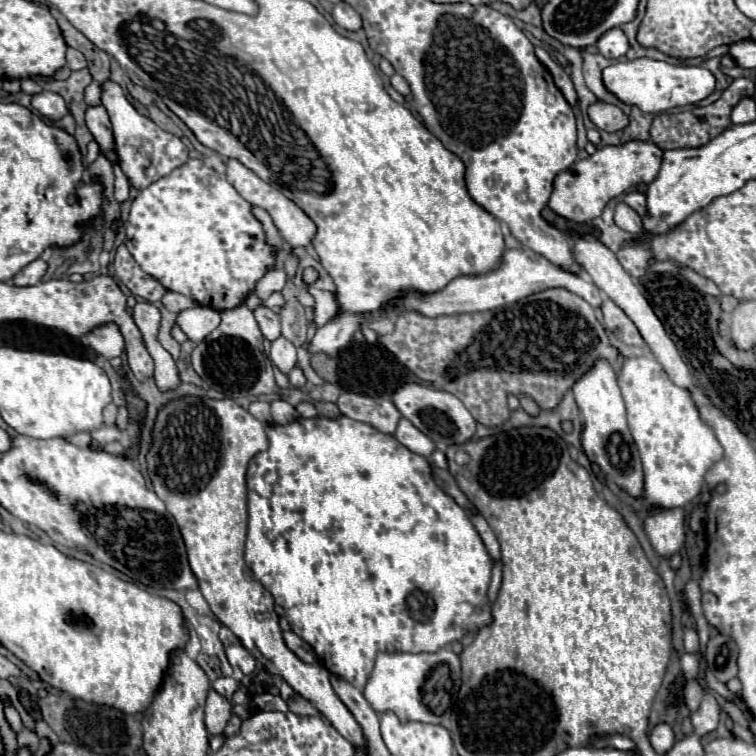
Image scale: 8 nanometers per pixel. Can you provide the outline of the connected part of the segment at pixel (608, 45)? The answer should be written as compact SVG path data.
M613 28L613 30L605 32L605 34L599 38L597 48L599 48L599 52L601 52L605 58L617 60L617 58L621 58L621 56L627 54L629 42L627 42L627 36L623 34L621 28Z

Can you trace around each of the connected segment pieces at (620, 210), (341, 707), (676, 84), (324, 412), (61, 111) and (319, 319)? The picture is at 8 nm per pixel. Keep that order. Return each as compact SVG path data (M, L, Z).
M617 204L617 210L615 210L615 224L619 228L623 228L625 232L641 232L643 230L643 220L641 216L629 208L627 204Z
M183 396L179 400L167 402L155 418L155 426L151 430L151 448L147 454L147 470L149 478L153 482L155 494L165 502L167 510L177 520L177 526L181 530L189 564L193 574L199 580L199 590L205 596L207 604L211 606L213 614L243 642L243 646L271 672L289 682L289 686L299 692L303 698L313 702L321 714L337 728L337 732L353 742L357 748L365 750L365 740L361 726L351 716L351 712L345 708L345 704L335 696L329 672L325 666L319 664L307 664L299 660L283 642L281 628L279 628L279 616L275 614L273 596L255 580L253 572L245 566L243 552L245 552L245 534L247 534L247 488L245 488L245 472L249 460L261 452L267 450L269 442L265 436L265 426L253 418L247 410L237 406L233 400L213 400L213 398L197 398L197 396Z
M649 58L617 62L603 70L603 82L621 102L639 106L643 112L665 112L667 108L697 104L715 92L715 76L703 66L673 66Z
M317 402L315 408L317 408L319 416L325 416L325 418L337 418L337 416L341 416L341 412L337 410L337 406L331 404L331 402Z
M41 92L41 94L35 94L31 96L31 106L47 120L51 122L57 122L61 120L65 114L67 114L67 108L65 108L65 102L61 96L55 96L51 92Z
M319 290L315 298L315 308L313 308L313 324L317 328L325 326L329 320L333 320L339 312L339 304L337 304L337 294L329 292L329 290Z

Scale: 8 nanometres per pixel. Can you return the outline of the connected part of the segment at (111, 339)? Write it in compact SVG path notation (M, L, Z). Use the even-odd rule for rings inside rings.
M103 324L93 328L91 332L87 332L87 340L91 344L91 348L101 354L103 358L115 358L121 356L121 352L125 350L125 340L123 334L119 330L117 324Z

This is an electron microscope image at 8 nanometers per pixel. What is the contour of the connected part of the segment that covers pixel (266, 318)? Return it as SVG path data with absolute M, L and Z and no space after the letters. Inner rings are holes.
M257 306L253 310L255 314L255 320L259 324L259 330L263 332L263 336L267 340L273 340L273 338L279 338L281 336L281 324L279 324L279 316L267 308L267 306Z

